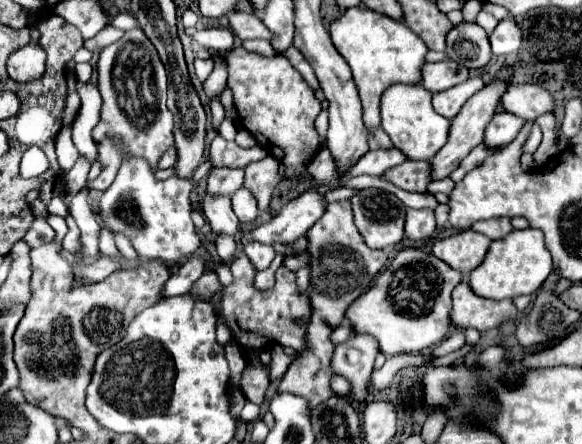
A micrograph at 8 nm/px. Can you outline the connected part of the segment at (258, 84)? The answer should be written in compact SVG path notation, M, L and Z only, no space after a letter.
M192 27L187 28L185 32L209 50L222 55L227 52L225 54L225 60L229 64L227 86L233 90L233 102L241 124L257 138L257 142L263 148L269 148L271 156L279 158L287 166L287 178L293 176L305 178L309 160L321 148L319 136L313 126L321 110L321 102L315 98L315 92L303 80L303 76L281 54L275 58L265 58L247 52L243 48L233 48L234 34L229 28L197 30Z

